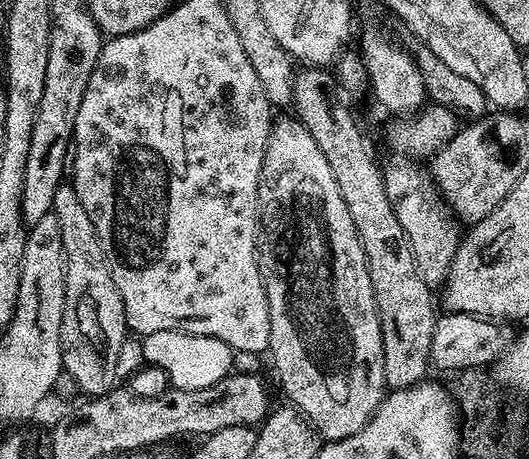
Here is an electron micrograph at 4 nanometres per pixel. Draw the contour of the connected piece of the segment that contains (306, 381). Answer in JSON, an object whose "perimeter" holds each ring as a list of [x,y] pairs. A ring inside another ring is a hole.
{"perimeter":[[[288,116],[274,123],[270,127],[270,134],[265,148],[265,156],[261,164],[261,176],[259,177],[259,236],[257,239],[257,253],[259,255],[259,275],[263,278],[263,287],[267,293],[267,303],[269,304],[269,320],[271,321],[271,345],[269,354],[275,357],[275,368],[279,372],[279,380],[283,384],[283,390],[287,393],[286,401],[294,406],[307,420],[315,427],[316,431],[324,439],[334,440],[344,438],[345,436],[357,432],[363,427],[364,423],[371,418],[371,413],[379,406],[385,396],[385,383],[383,381],[383,349],[381,348],[381,324],[379,323],[379,313],[375,307],[375,293],[373,284],[369,280],[369,268],[365,260],[365,252],[361,240],[357,236],[357,228],[353,224],[353,216],[349,216],[349,208],[345,208],[345,199],[341,196],[341,188],[337,188],[337,179],[333,177],[333,171],[330,170],[329,164],[325,161],[325,155],[321,153],[321,148],[317,148],[317,143],[313,141],[313,136],[309,136],[309,128],[305,128],[303,123],[294,116]]]}

